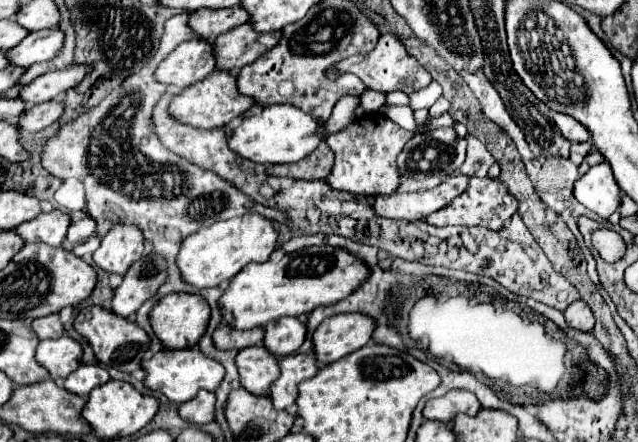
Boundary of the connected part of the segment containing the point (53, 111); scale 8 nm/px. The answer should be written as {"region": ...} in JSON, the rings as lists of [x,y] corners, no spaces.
{"region":[[[57,97],[53,101],[41,103],[41,105],[33,105],[27,109],[27,113],[23,115],[23,121],[19,121],[19,127],[23,131],[43,131],[49,125],[53,125],[55,121],[59,121],[59,117],[65,113],[65,103],[63,97]]]}

